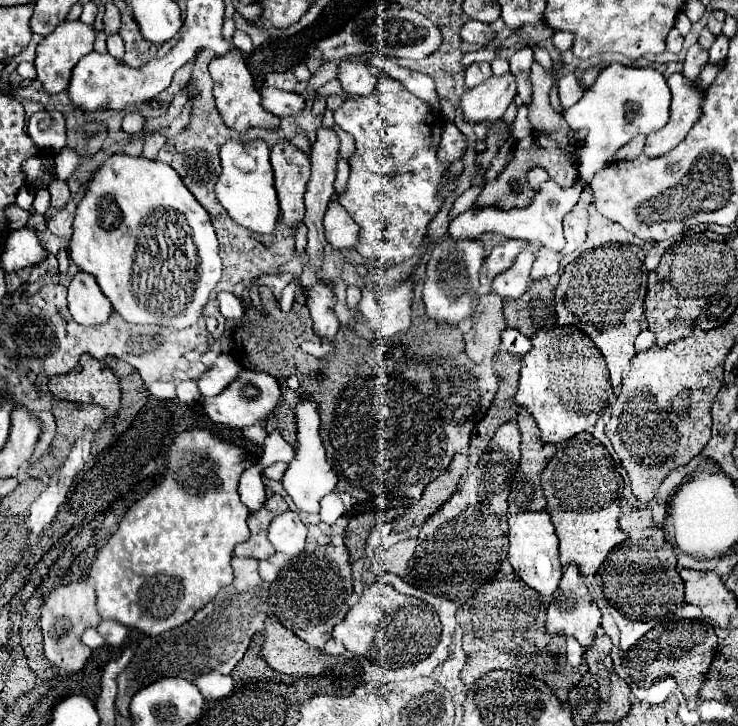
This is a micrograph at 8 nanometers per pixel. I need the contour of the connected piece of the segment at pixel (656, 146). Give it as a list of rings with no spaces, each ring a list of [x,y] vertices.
[[[671,74],[667,84],[673,94],[671,116],[665,128],[647,136],[643,152],[647,156],[663,156],[673,150],[689,132],[689,128],[699,120],[699,104],[703,100],[703,92],[695,88],[695,82],[683,78],[681,74]]]

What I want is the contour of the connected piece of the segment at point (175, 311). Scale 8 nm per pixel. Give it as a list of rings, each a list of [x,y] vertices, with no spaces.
[[[111,154],[91,174],[87,192],[77,204],[69,254],[79,270],[97,278],[99,288],[123,320],[167,328],[195,324],[221,278],[221,258],[217,252],[219,244],[209,214],[171,166],[129,154]]]

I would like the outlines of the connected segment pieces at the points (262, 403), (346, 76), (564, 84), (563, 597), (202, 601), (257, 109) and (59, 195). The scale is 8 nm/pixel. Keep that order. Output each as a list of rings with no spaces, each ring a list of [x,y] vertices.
[[[243,370],[235,382],[231,382],[219,396],[215,398],[205,398],[203,408],[207,416],[215,424],[223,424],[227,428],[243,430],[247,426],[253,426],[257,422],[263,422],[279,404],[281,400],[281,388],[277,378],[265,374],[265,372],[253,372],[253,370]]]
[[[345,60],[339,64],[339,76],[337,78],[339,78],[345,92],[365,96],[365,94],[375,92],[377,84],[379,84],[379,76],[381,76],[381,70],[373,64]]]
[[[569,74],[569,76],[563,76],[559,80],[559,100],[561,100],[561,108],[567,110],[571,108],[575,102],[579,102],[583,96],[583,88],[579,84],[579,80]]]
[[[569,564],[563,572],[561,584],[557,588],[557,592],[551,596],[551,604],[547,608],[547,622],[545,628],[549,634],[561,634],[561,636],[573,636],[581,646],[589,646],[595,638],[595,630],[599,628],[599,620],[601,620],[601,612],[597,608],[597,604],[593,602],[593,598],[589,596],[579,570],[575,568],[575,564]]]
[[[197,428],[175,437],[167,452],[167,472],[163,474],[163,482],[151,488],[147,496],[137,500],[125,512],[117,532],[91,564],[89,576],[97,592],[97,610],[103,618],[157,636],[191,620],[193,614],[215,598],[221,588],[233,582],[233,548],[249,538],[249,510],[237,494],[239,476],[249,466],[243,448],[223,442],[207,430]]]
[[[231,48],[231,52],[227,52],[227,56],[217,56],[215,60],[209,62],[209,72],[211,78],[215,82],[213,86],[213,96],[215,96],[215,104],[219,114],[223,116],[225,124],[237,132],[245,132],[251,126],[261,126],[261,128],[275,128],[279,124],[279,118],[273,116],[271,112],[261,108],[261,98],[259,92],[253,86],[253,78],[251,72],[245,66],[245,56],[241,50]]]
[[[59,179],[55,180],[48,186],[51,201],[50,206],[56,209],[64,207],[70,198],[70,190],[68,185]]]

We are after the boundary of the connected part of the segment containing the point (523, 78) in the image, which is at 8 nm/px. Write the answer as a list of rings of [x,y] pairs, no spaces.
[[[529,46],[519,48],[519,50],[511,56],[509,64],[511,64],[511,72],[513,72],[513,76],[515,76],[517,84],[519,84],[519,98],[521,98],[525,104],[529,104],[529,98],[531,98],[529,68],[531,68],[531,64],[533,64],[533,50],[531,50]]]

